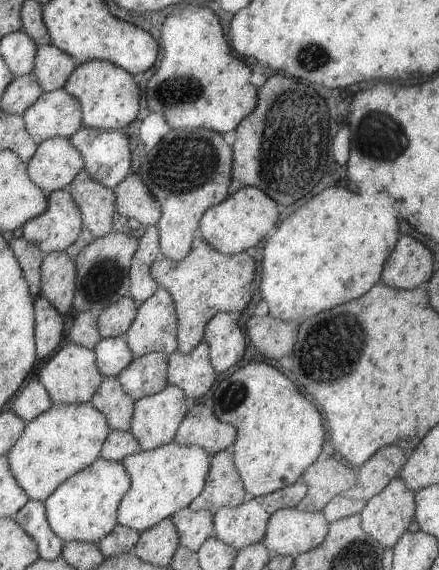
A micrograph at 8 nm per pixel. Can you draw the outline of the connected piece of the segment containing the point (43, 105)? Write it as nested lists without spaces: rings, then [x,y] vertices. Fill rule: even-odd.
[[[63,88],[40,93],[21,115],[25,129],[37,142],[48,137],[68,138],[82,126],[79,102]]]

